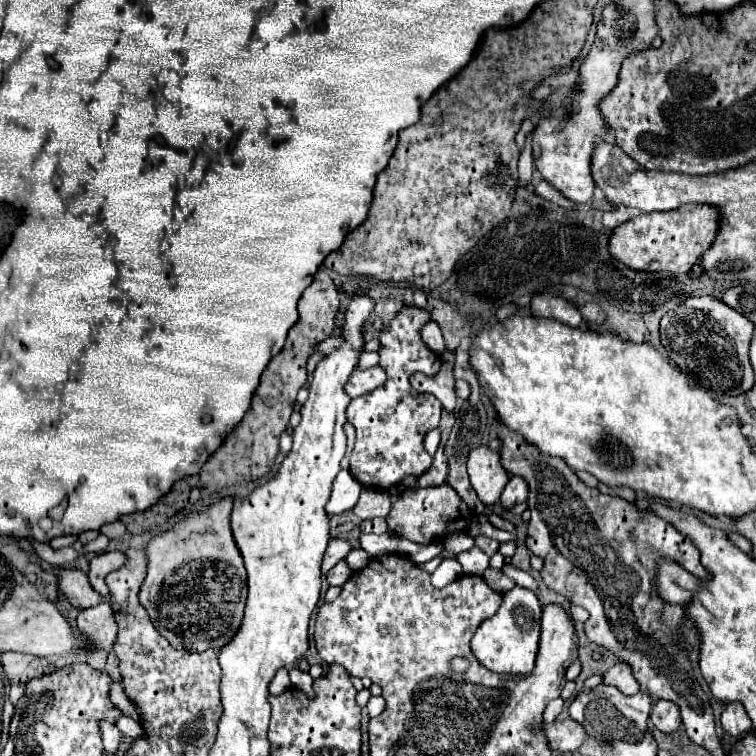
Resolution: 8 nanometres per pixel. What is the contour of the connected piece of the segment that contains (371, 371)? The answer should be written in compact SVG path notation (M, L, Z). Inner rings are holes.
M373 366L367 370L355 370L347 382L347 394L351 398L357 398L361 394L367 394L371 390L375 390L377 386L383 386L387 380L387 374L381 366Z

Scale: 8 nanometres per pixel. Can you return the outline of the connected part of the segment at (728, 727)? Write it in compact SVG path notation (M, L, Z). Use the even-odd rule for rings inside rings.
M731 702L723 708L721 726L733 738L741 738L743 734L747 734L751 730L749 716L745 714L745 708L741 706L741 702Z

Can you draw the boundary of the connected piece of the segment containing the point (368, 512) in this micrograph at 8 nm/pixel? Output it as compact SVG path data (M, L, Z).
M363 488L361 498L353 512L361 520L371 520L371 518L385 518L391 510L391 496L385 490L367 490Z

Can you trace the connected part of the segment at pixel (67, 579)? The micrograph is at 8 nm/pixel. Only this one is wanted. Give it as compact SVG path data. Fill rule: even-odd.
M71 568L71 570L61 570L61 576L59 576L59 582L61 582L61 592L67 596L67 600L83 610L83 608L91 608L95 604L101 604L103 602L103 596L99 596L93 586L89 584L89 578L87 574L83 574L81 570L77 568Z

